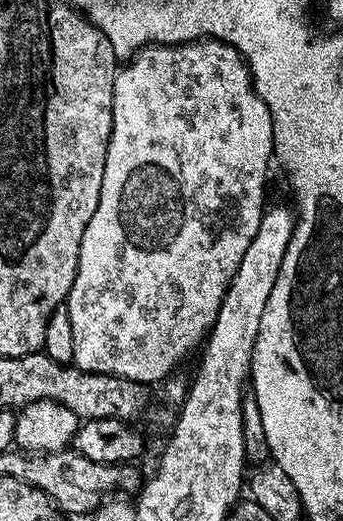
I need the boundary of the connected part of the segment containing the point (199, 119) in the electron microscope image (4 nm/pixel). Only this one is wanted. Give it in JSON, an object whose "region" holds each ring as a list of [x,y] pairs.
{"region":[[[209,38],[193,40],[190,44],[149,44],[117,71],[106,170],[102,170],[102,194],[98,198],[98,210],[94,210],[94,218],[90,218],[86,234],[82,234],[78,270],[74,274],[74,286],[70,286],[66,301],[70,327],[74,333],[72,364],[75,367],[84,372],[121,376],[152,386],[155,380],[167,380],[195,348],[197,351],[203,345],[212,329],[212,323],[218,318],[222,298],[238,270],[238,262],[242,262],[246,246],[250,246],[254,234],[258,234],[258,222],[265,214],[264,183],[268,180],[268,159],[271,161],[274,156],[273,138],[274,126],[270,110],[252,85],[248,64],[239,50],[220,40]]]}

